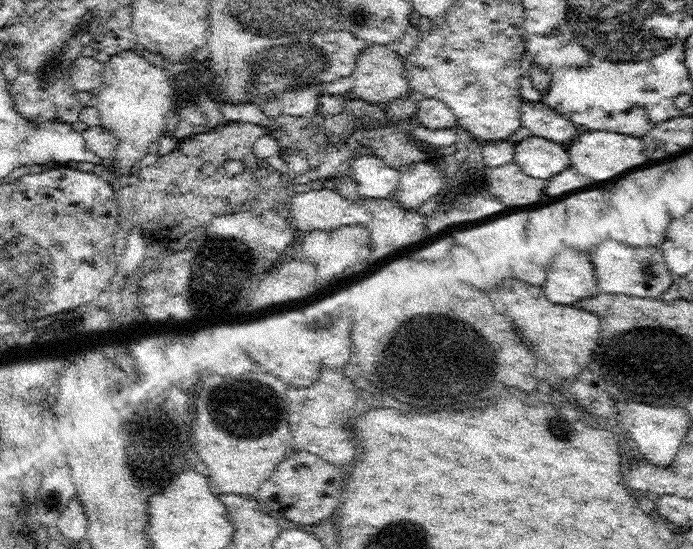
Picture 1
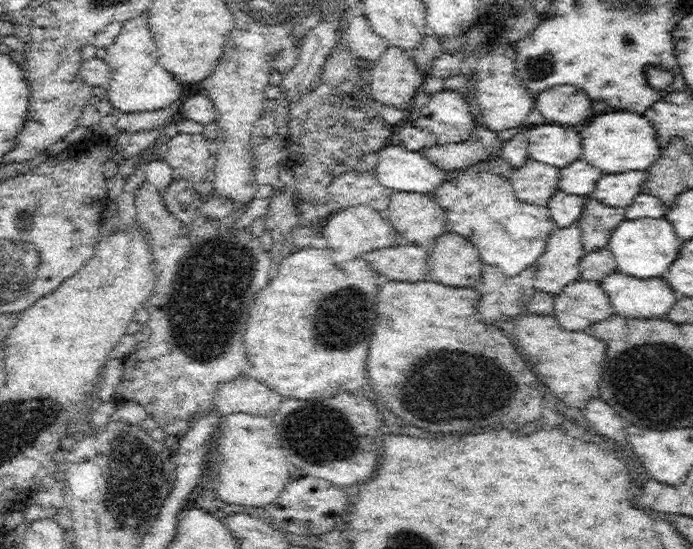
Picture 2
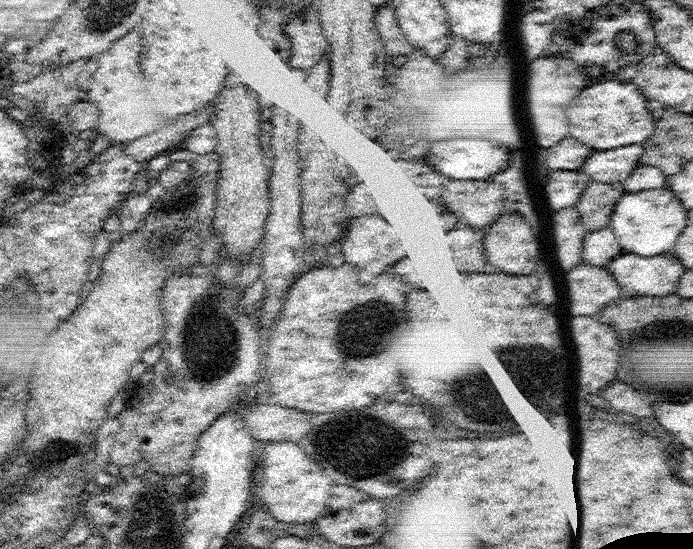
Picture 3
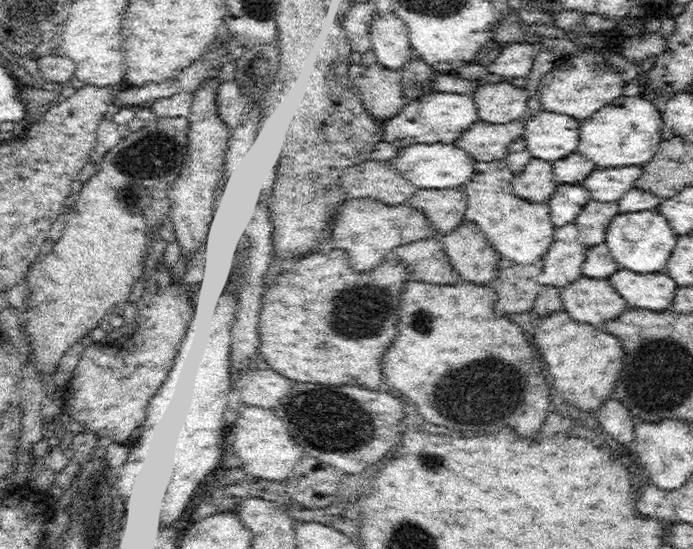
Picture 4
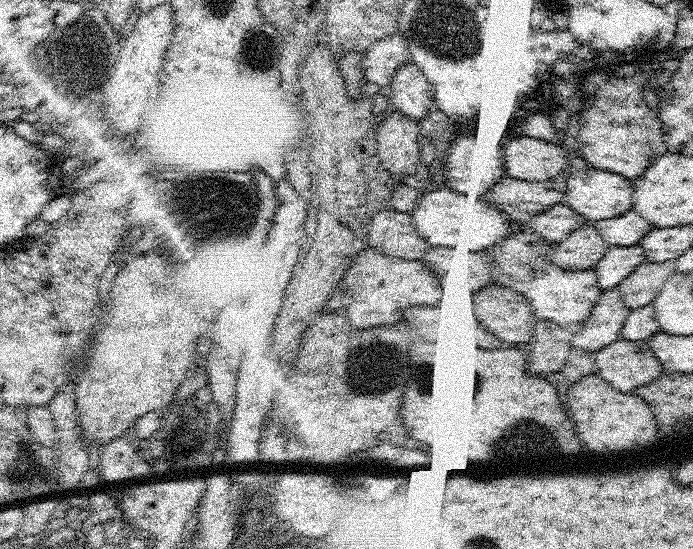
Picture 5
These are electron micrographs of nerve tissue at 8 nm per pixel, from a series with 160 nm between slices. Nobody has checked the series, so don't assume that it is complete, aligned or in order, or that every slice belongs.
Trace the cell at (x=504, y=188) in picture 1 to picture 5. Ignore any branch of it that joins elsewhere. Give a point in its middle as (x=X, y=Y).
(x=581, y=254)

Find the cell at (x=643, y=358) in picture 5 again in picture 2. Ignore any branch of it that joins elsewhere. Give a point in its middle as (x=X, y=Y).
(x=583, y=305)

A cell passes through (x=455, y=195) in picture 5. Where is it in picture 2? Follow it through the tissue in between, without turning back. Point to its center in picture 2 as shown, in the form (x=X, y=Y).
(x=398, y=168)

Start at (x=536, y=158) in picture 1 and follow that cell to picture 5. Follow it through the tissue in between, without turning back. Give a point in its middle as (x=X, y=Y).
(x=601, y=194)

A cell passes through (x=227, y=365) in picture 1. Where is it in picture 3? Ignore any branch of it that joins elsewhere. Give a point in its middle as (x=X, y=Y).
(x=272, y=423)

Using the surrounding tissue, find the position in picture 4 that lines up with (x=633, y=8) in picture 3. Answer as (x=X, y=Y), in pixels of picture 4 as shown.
(x=660, y=30)

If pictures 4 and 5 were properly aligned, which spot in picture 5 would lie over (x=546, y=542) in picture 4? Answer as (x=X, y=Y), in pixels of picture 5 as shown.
(x=583, y=522)

